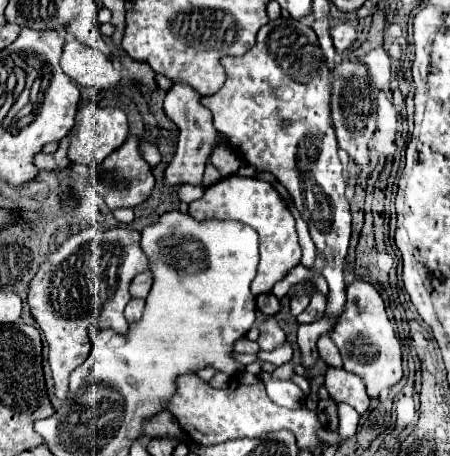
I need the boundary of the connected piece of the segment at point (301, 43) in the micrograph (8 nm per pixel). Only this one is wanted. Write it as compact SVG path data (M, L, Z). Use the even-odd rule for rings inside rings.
M283 19L269 21L265 27L261 27L257 35L255 47L249 49L243 57L223 57L221 65L225 67L225 85L209 97L201 99L201 105L207 107L213 113L215 129L227 139L227 145L245 157L247 163L251 163L257 171L271 171L281 185L289 191L293 197L293 203L301 215L301 219L309 225L311 239L321 255L325 255L325 267L321 269L321 275L329 283L329 303L325 309L325 317L311 323L311 325L299 325L297 331L297 343L301 349L299 363L305 369L313 369L313 365L319 361L317 353L317 339L331 329L331 325L339 319L343 307L345 307L345 281L343 281L343 265L345 255L349 247L349 235L351 235L351 213L349 213L349 201L345 197L345 175L343 165L339 161L339 147L331 123L331 81L329 81L329 67L325 63L323 51L317 43L317 35L311 31L311 27L301 25L295 19Z

